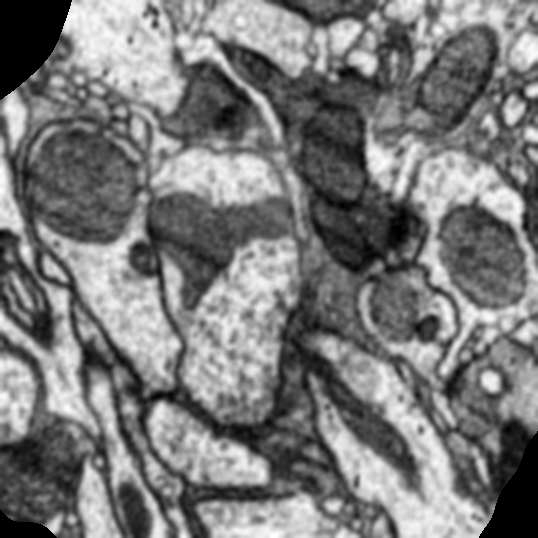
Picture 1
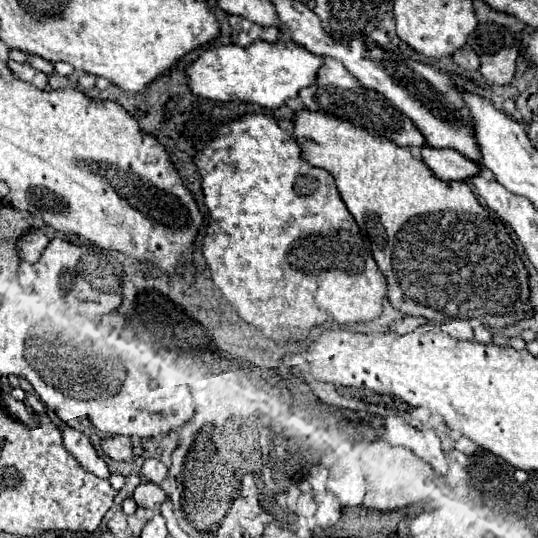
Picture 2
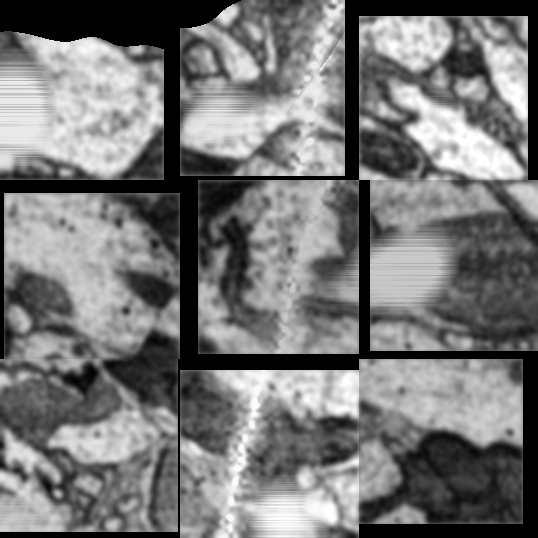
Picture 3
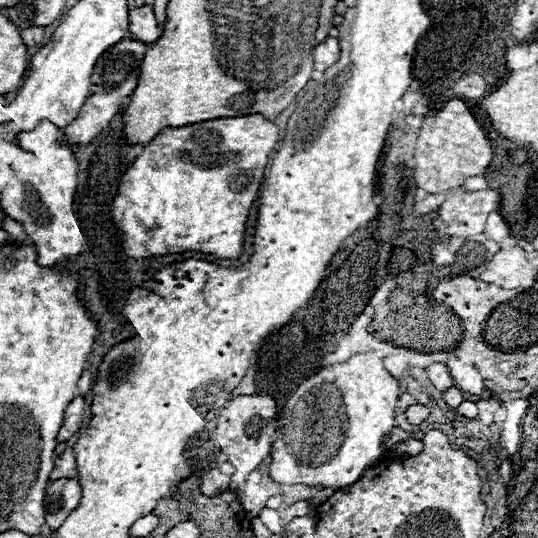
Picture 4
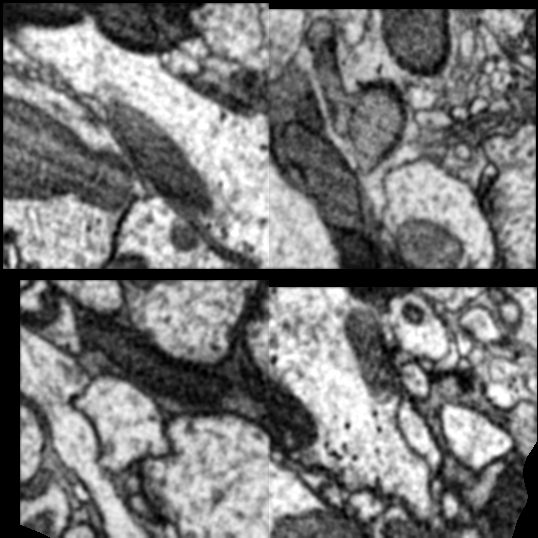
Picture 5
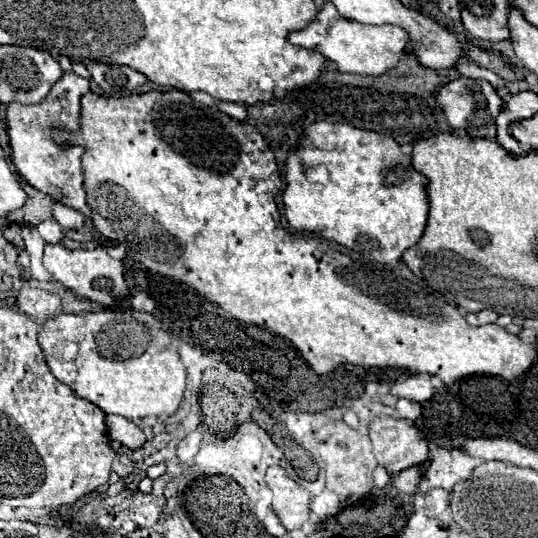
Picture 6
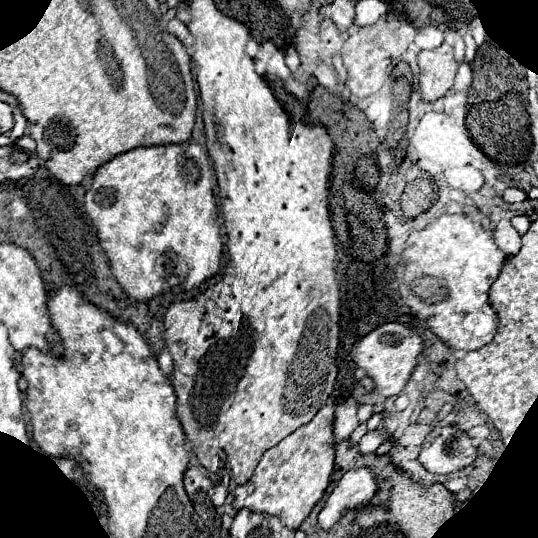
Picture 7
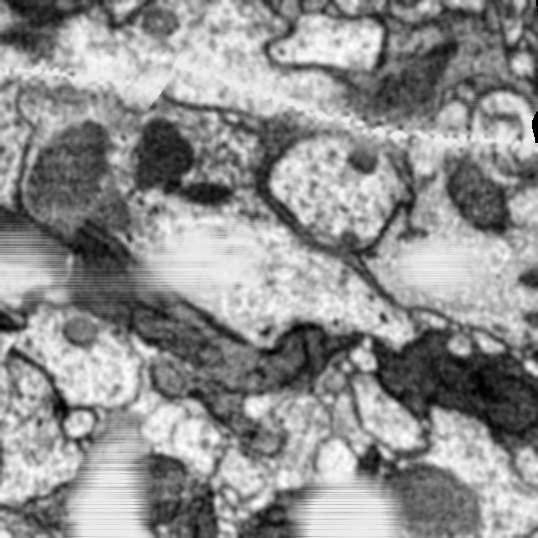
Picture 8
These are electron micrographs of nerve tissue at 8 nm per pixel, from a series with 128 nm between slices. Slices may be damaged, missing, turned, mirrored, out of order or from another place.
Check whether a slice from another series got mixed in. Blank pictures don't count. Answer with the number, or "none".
none

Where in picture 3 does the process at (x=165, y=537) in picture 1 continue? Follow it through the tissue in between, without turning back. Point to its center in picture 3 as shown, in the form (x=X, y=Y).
(x=200, y=60)

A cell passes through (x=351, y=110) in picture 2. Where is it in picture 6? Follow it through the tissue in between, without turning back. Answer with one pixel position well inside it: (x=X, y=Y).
(x=471, y=105)

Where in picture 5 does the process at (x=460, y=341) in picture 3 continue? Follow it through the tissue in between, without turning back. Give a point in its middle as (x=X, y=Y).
(x=98, y=109)

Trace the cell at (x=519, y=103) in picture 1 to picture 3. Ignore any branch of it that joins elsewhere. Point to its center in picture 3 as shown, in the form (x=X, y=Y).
(x=114, y=525)

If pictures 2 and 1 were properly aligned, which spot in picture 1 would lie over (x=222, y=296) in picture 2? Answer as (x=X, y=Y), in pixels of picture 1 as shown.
(x=294, y=242)

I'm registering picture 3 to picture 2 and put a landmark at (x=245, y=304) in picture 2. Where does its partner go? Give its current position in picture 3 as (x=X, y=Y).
(x=269, y=333)

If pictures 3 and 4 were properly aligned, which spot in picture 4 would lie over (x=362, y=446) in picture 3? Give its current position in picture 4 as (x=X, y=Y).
(x=426, y=135)

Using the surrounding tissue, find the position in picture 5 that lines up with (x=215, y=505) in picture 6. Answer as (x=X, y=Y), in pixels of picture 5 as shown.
(x=424, y=50)

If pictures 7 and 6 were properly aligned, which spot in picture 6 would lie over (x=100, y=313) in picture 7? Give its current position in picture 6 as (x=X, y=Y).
(x=319, y=98)

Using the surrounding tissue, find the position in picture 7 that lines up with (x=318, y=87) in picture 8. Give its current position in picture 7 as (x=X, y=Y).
(x=51, y=264)

